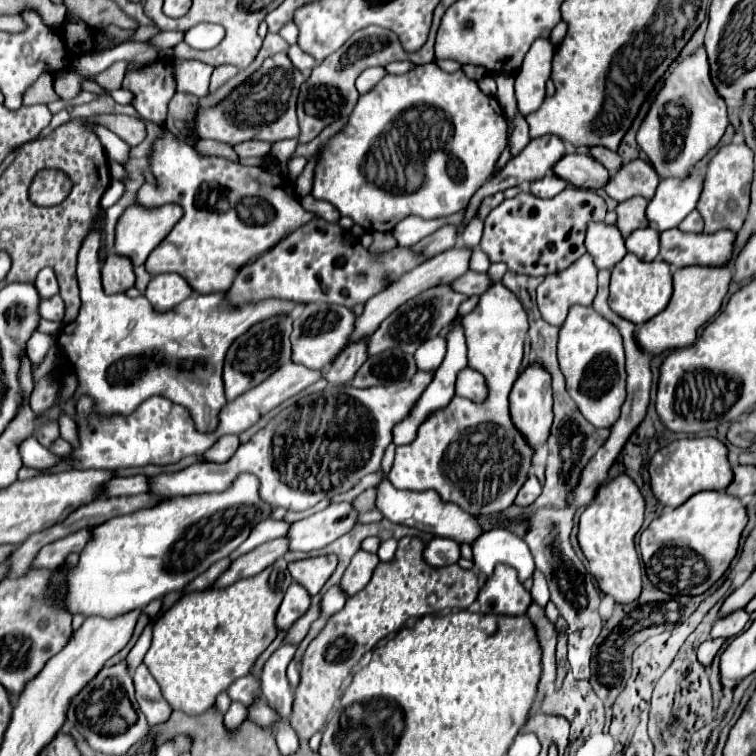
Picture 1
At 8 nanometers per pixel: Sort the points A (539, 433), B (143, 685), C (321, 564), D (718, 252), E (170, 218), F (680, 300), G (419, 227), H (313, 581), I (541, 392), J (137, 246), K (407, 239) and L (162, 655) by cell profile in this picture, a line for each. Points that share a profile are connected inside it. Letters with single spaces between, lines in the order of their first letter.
A I
B
C H
D
E J
F
G K
L

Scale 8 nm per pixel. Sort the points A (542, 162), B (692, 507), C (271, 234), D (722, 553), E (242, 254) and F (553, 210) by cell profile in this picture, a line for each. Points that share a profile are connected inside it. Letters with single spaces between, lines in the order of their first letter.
A
B D
C E
F

